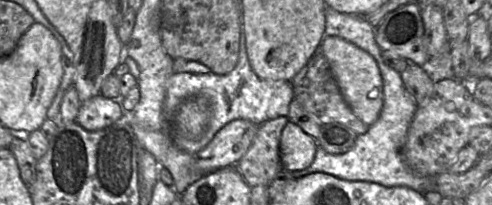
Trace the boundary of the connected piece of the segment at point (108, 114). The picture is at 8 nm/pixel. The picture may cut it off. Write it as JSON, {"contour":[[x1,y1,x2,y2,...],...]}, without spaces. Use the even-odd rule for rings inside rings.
{"contour":[[99,94,81,104,76,122,87,131,97,131,118,121,124,112,120,100]]}

